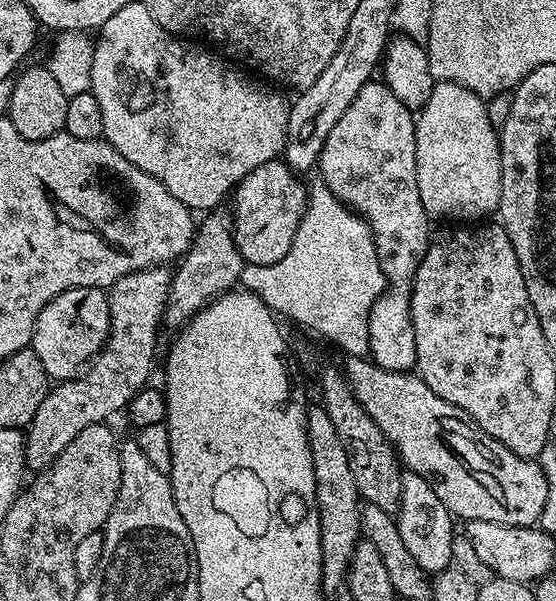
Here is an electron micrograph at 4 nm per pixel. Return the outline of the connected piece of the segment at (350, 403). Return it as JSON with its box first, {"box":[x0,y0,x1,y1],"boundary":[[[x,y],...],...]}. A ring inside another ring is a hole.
{"box":[317,366,405,513],"boundary":[[[329,366],[317,379],[317,385],[323,390],[321,406],[333,421],[337,433],[341,437],[341,445],[345,445],[345,453],[349,453],[349,470],[353,473],[353,481],[357,481],[360,500],[390,513],[398,512],[401,501],[401,481],[405,474],[395,446],[387,440],[385,433],[361,409],[361,401],[353,397],[353,389],[347,382],[342,370]]]}

